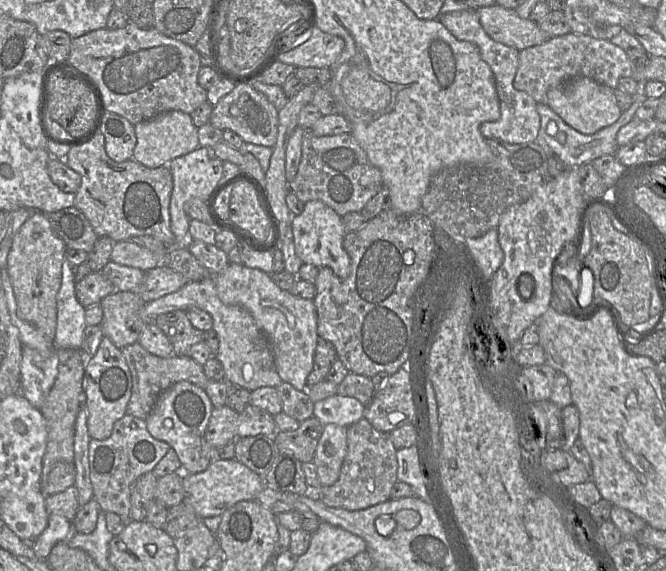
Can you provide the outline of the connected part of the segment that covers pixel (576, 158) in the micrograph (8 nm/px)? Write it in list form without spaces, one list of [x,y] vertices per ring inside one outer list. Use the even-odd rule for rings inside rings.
[[[638,83],[638,90],[633,97],[633,103],[626,111],[622,112],[620,118],[612,125],[607,126],[598,132],[585,135],[570,127],[565,121],[557,115],[547,104],[537,103],[537,112],[540,115],[540,129],[536,140],[545,140],[551,150],[557,154],[567,166],[579,166],[591,163],[592,160],[604,155],[615,155],[618,145],[616,135],[618,131],[628,124],[635,116],[637,109],[647,99],[644,92],[644,83]],[[550,121],[555,121],[558,125],[558,133],[555,137],[547,134],[546,128]]]

